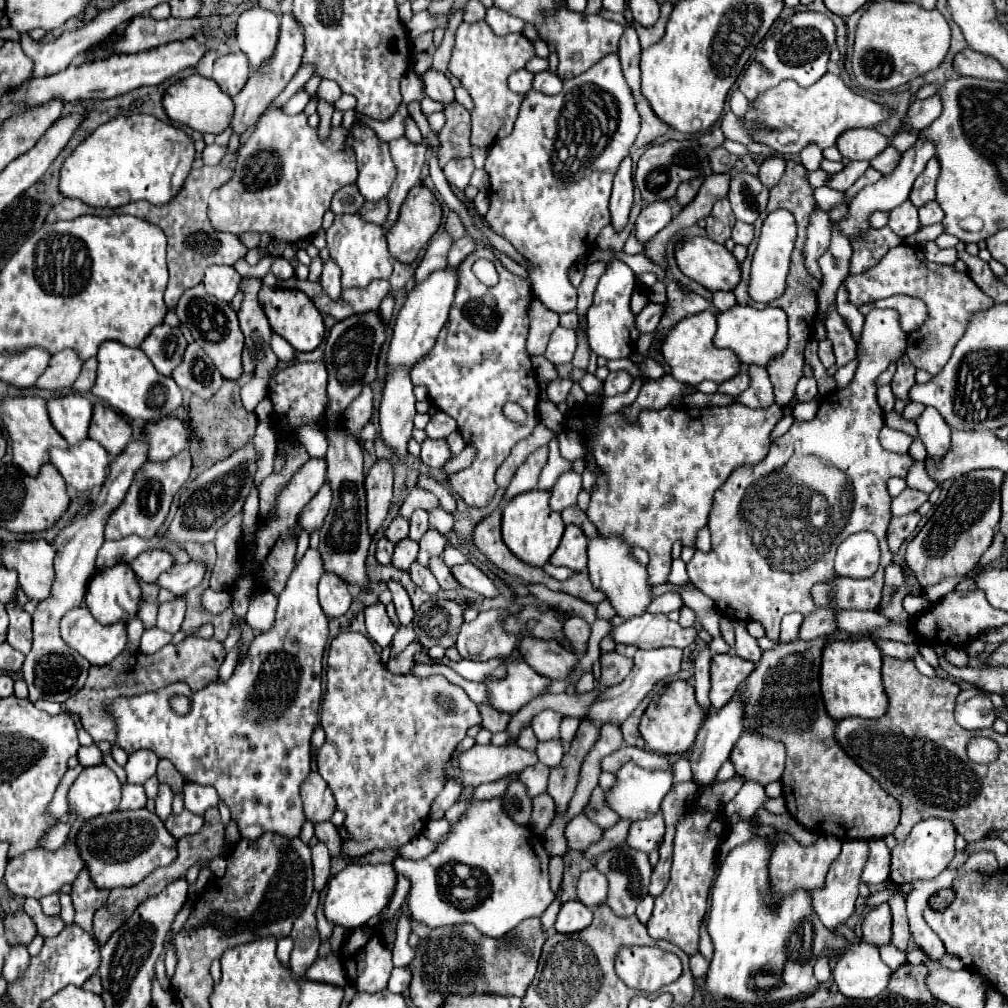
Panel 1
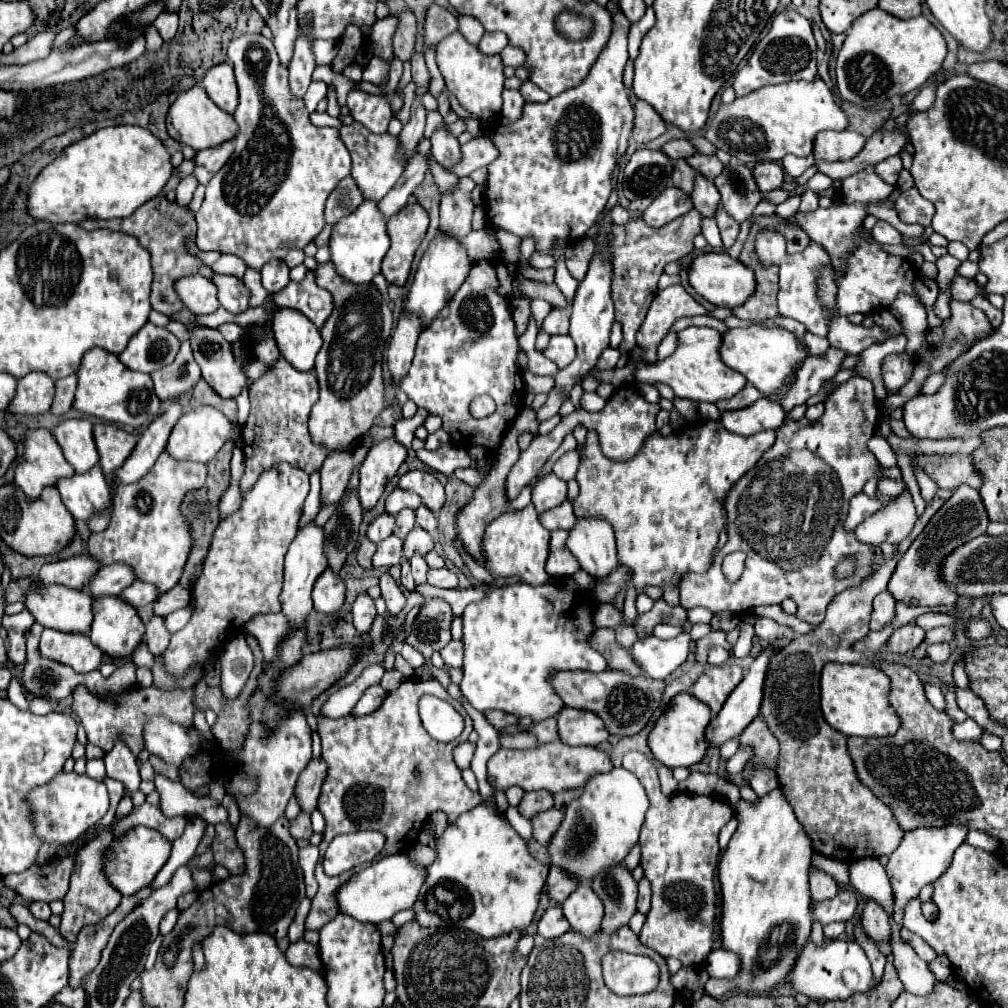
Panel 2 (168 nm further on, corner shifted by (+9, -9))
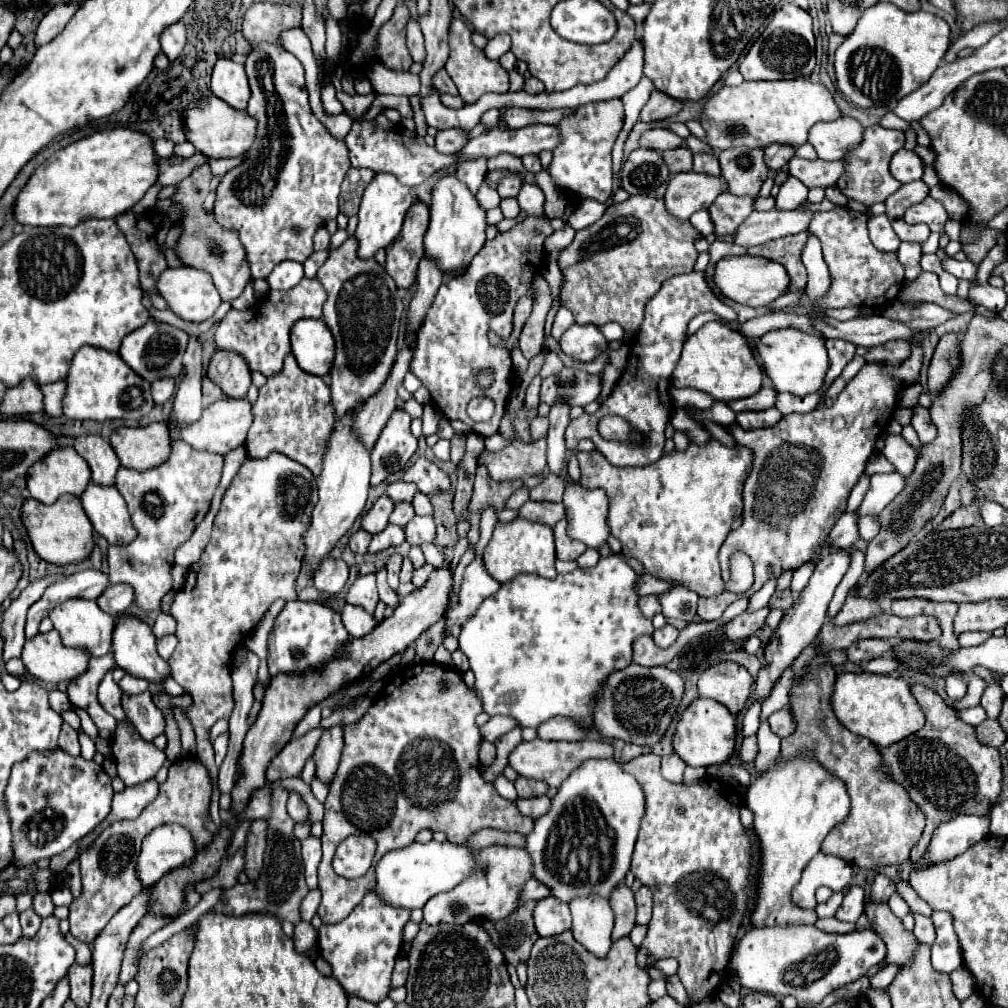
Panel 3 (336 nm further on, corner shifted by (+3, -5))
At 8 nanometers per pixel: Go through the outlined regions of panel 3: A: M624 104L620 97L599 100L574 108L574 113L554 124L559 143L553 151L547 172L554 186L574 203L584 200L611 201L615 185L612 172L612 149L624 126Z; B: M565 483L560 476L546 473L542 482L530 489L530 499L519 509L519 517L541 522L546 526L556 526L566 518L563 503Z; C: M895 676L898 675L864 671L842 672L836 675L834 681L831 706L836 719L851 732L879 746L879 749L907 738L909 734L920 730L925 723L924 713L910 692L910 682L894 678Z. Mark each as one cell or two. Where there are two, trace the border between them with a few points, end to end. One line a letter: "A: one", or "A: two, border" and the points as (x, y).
A: one
B: two, border (530, 499), (546, 500), (562, 503)
C: one

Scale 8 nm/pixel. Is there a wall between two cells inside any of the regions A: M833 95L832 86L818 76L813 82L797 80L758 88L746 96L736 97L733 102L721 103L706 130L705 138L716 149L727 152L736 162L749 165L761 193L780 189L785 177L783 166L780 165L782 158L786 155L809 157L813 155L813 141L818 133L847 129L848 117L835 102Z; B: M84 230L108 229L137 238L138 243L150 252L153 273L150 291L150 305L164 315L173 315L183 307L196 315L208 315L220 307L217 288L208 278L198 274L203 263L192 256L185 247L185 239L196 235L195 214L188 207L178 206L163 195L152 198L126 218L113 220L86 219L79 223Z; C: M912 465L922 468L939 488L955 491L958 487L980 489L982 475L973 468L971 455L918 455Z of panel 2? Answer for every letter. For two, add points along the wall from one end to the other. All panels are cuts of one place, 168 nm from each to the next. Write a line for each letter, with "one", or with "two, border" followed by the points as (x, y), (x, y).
A: two, border (779, 162), (776, 160), (760, 161), (751, 167)
B: two, border (197, 273), (182, 276), (174, 283), (177, 298), (183, 306)
C: one

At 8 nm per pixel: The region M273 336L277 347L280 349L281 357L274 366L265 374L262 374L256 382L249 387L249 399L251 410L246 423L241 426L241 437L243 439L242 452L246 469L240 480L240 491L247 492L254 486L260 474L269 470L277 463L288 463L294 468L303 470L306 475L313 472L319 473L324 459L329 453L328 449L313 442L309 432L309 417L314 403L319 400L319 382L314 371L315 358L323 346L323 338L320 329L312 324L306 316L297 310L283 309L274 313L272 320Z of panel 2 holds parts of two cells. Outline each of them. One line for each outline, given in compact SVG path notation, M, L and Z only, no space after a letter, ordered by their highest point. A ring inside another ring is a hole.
M283 309L274 313L273 336L281 357L301 372L315 368L315 358L323 346L320 329L297 310Z
M280 357L268 372L251 384L249 399L251 410L246 423L241 426L241 450L246 469L240 480L240 491L250 491L260 474L281 462L303 470L306 475L319 473L329 451L315 444L309 432L311 410L319 400L319 382L315 371L301 372Z

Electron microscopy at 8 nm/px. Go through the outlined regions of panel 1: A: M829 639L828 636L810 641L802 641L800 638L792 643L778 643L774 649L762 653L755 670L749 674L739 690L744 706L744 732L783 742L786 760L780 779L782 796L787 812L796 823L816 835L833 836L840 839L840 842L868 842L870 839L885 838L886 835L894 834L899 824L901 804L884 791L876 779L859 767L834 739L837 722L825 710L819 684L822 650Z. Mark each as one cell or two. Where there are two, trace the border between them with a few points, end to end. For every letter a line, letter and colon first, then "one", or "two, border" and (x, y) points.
A: one

